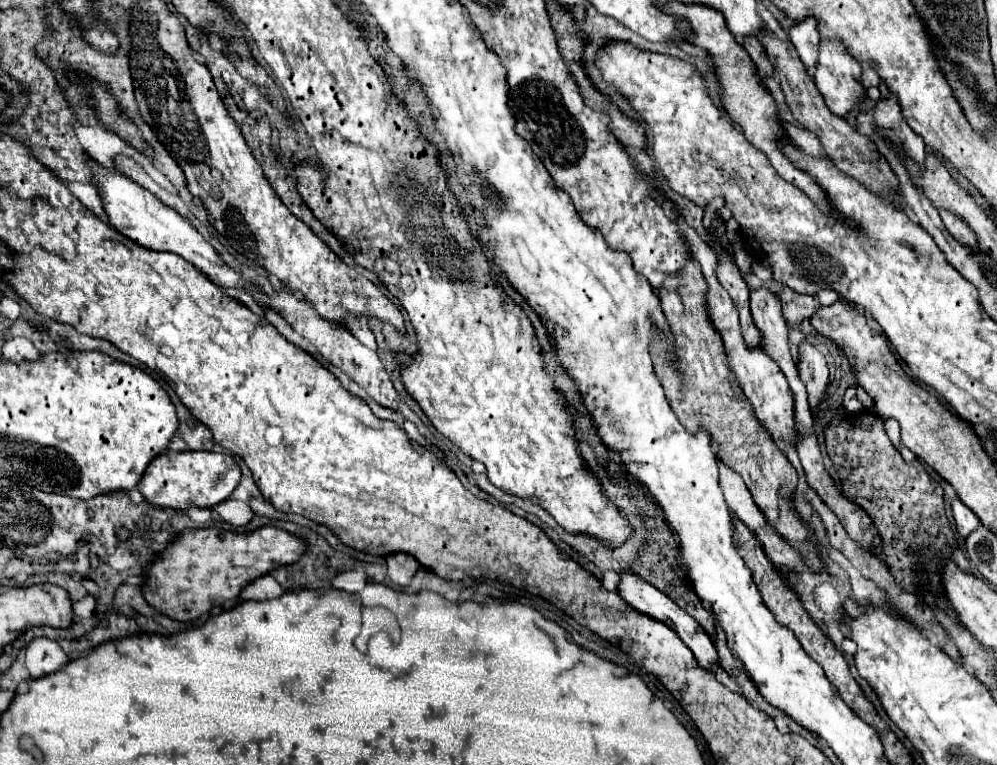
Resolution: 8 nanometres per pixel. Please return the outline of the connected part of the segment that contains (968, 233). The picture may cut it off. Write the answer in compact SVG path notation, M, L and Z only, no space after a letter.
M939 211L939 213L951 237L955 237L961 245L967 245L967 247L977 245L977 239L973 239L973 231L967 227L967 223L963 223L957 215L951 215L949 211Z

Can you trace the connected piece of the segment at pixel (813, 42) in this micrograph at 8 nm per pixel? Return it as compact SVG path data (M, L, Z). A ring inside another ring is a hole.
M807 17L807 21L799 21L789 31L789 39L795 45L801 61L811 69L815 69L815 65L819 61L821 37L819 37L817 25L819 25L819 21L815 21L815 17Z

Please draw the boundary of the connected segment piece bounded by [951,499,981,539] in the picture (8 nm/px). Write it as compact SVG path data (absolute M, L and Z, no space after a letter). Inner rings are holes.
M955 499L955 501L951 503L951 507L953 507L953 517L955 517L957 531L959 531L959 535L961 535L963 539L967 539L967 537L981 525L981 521L979 521L979 517L977 517L969 507L965 507L959 499Z

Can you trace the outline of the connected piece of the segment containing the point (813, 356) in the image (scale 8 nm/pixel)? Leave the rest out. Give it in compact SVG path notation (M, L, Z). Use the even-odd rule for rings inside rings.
M807 341L799 347L799 361L797 361L799 379L807 387L809 395L809 407L813 413L817 413L819 403L827 397L827 385L829 385L829 369L825 357Z

